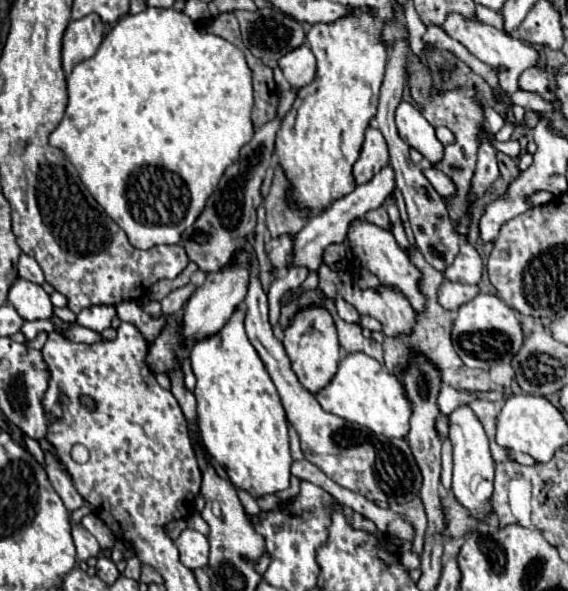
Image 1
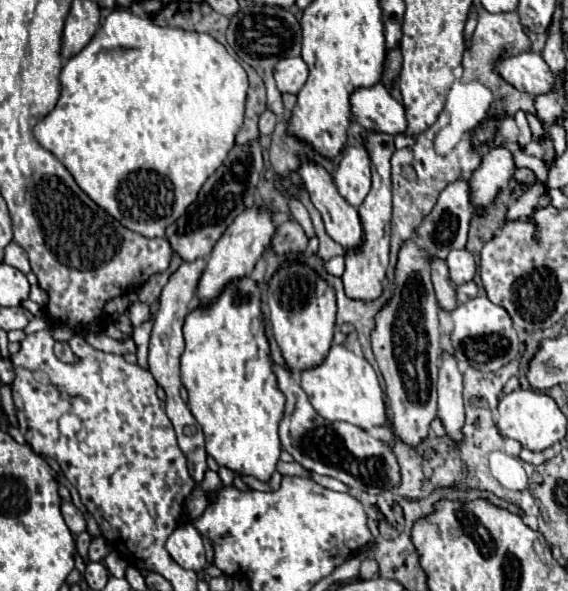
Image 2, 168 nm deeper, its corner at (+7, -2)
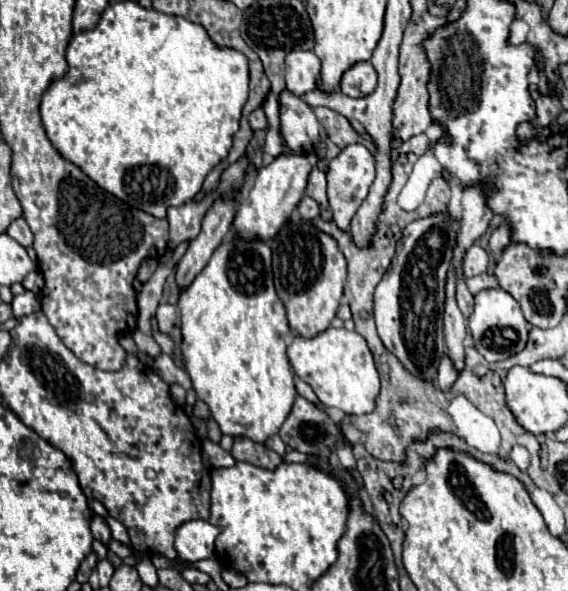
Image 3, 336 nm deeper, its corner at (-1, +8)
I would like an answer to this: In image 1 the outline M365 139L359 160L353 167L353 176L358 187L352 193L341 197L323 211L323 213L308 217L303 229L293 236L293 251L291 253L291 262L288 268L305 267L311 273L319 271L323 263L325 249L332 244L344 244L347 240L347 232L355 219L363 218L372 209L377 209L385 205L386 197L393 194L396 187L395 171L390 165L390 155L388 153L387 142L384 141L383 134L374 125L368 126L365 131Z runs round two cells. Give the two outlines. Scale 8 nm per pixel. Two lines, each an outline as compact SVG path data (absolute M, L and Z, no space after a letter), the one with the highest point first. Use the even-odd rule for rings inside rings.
M374 124L368 126L364 137L359 160L353 167L353 176L358 186L367 183L383 167L390 164L387 142Z
M390 164L383 167L377 175L374 175L367 183L362 183L352 193L341 197L323 211L323 213L308 217L303 229L293 236L293 251L291 253L291 262L288 268L305 267L311 273L319 271L321 263L323 263L323 255L325 249L332 244L344 244L347 240L347 232L355 219L363 218L372 209L377 209L385 205L386 197L393 194L396 187L395 171Z

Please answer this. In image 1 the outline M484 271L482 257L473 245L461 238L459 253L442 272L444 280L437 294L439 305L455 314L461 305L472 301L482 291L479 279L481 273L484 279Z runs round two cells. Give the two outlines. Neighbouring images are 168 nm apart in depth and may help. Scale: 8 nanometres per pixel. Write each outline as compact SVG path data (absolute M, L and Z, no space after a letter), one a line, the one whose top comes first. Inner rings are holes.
M461 238L460 240L460 251L456 255L453 262L450 265L447 265L447 268L442 272L444 280L452 281L456 283L463 283L467 285L481 285L481 273L484 279L485 263L482 260L482 257L477 253L475 247L470 245L467 240Z
M443 280L437 297L439 297L439 305L443 309L447 309L447 311L455 314L461 305L472 301L481 291L481 285L467 285Z

